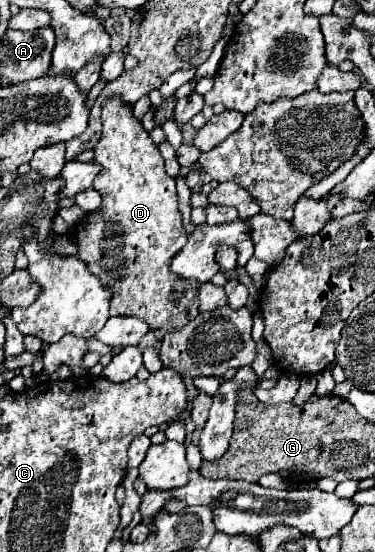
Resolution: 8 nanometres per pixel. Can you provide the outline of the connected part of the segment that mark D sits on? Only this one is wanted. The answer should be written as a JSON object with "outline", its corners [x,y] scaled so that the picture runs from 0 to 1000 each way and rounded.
{"outline":[[[299,172],[272,187],[272,248],[251,266],[245,292],[272,303],[272,310],[251,324],[251,342],[272,353],[272,375],[240,386],[203,411],[208,422],[197,422],[197,437],[213,447],[213,469],[235,476],[251,498],[267,498],[267,505],[277,505],[277,513],[299,520],[299,574],[368,574],[389,582],[400,596],[480,596],[491,585],[512,582],[528,571],[528,513],[485,505],[448,484],[459,462],[469,462],[469,455],[491,447],[491,433],[501,429],[485,415],[485,393],[475,386],[469,332],[464,321],[443,317],[437,288],[400,241],[352,208],[352,190],[331,187],[320,172]]]}

